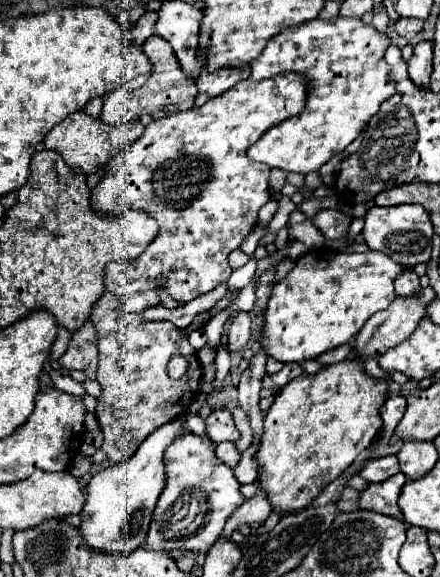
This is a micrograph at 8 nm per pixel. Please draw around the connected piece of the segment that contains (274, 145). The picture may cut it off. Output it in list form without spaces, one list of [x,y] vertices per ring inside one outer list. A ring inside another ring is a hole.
[[[335,17],[329,21],[313,19],[299,27],[279,31],[265,51],[250,63],[253,81],[293,71],[307,81],[307,103],[303,113],[271,127],[247,155],[253,161],[293,173],[319,171],[333,155],[353,143],[369,119],[379,111],[379,105],[395,93],[391,69],[385,63],[385,49],[391,39],[361,19]]]

